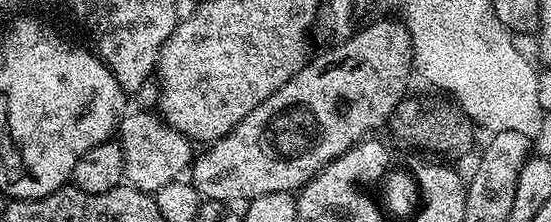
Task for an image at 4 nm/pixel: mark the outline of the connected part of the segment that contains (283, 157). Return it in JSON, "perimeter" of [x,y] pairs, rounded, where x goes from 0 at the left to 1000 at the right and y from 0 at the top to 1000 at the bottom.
{"perimeter":[[[695,77],[661,131],[646,126],[628,185],[603,198],[603,221],[590,225],[581,257],[566,252],[481,464],[452,500],[423,590],[397,635],[381,640],[370,667],[376,676],[363,707],[359,694],[343,748],[345,829],[354,838],[363,892],[454,914],[461,887],[490,869],[534,874],[588,752],[639,685],[679,581],[693,586],[721,464],[740,432],[739,378],[750,356],[744,144],[730,86],[710,77]]]}

